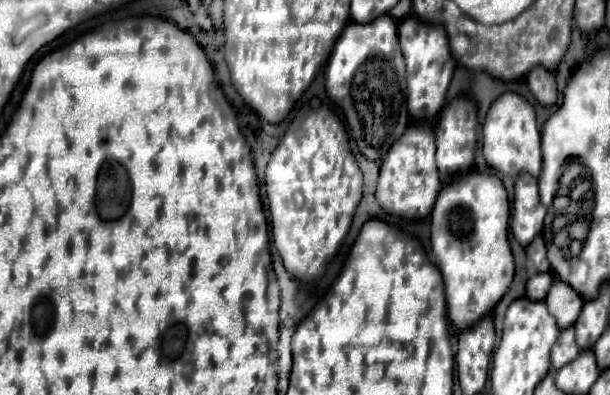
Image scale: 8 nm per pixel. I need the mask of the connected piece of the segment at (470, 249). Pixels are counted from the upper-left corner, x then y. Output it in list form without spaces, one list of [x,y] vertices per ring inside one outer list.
[[[476,170],[462,174],[458,180],[444,186],[436,200],[436,206],[432,210],[430,244],[446,288],[448,320],[456,330],[466,330],[472,324],[480,322],[484,316],[490,316],[494,312],[494,306],[510,288],[510,282],[514,278],[514,258],[508,244],[508,218],[510,204],[506,188],[500,178],[492,174],[480,174]]]

